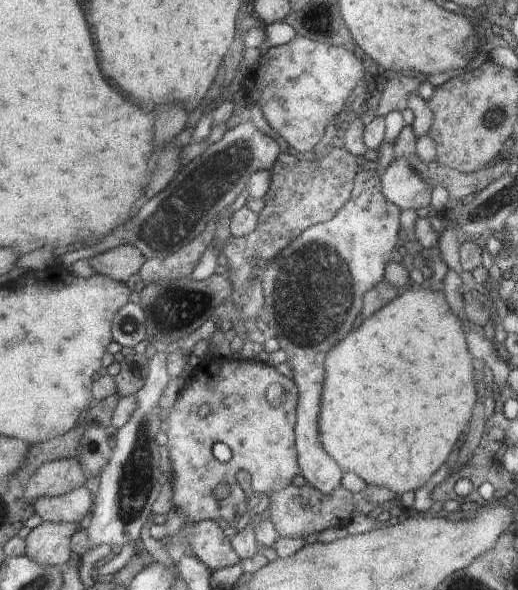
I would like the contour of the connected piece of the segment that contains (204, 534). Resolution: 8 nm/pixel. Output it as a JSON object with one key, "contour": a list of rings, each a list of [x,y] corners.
{"contour":[[[202,519],[198,523],[186,524],[178,535],[171,537],[171,541],[167,547],[176,563],[183,559],[184,548],[207,563],[213,572],[236,565],[241,560],[216,520]]]}

